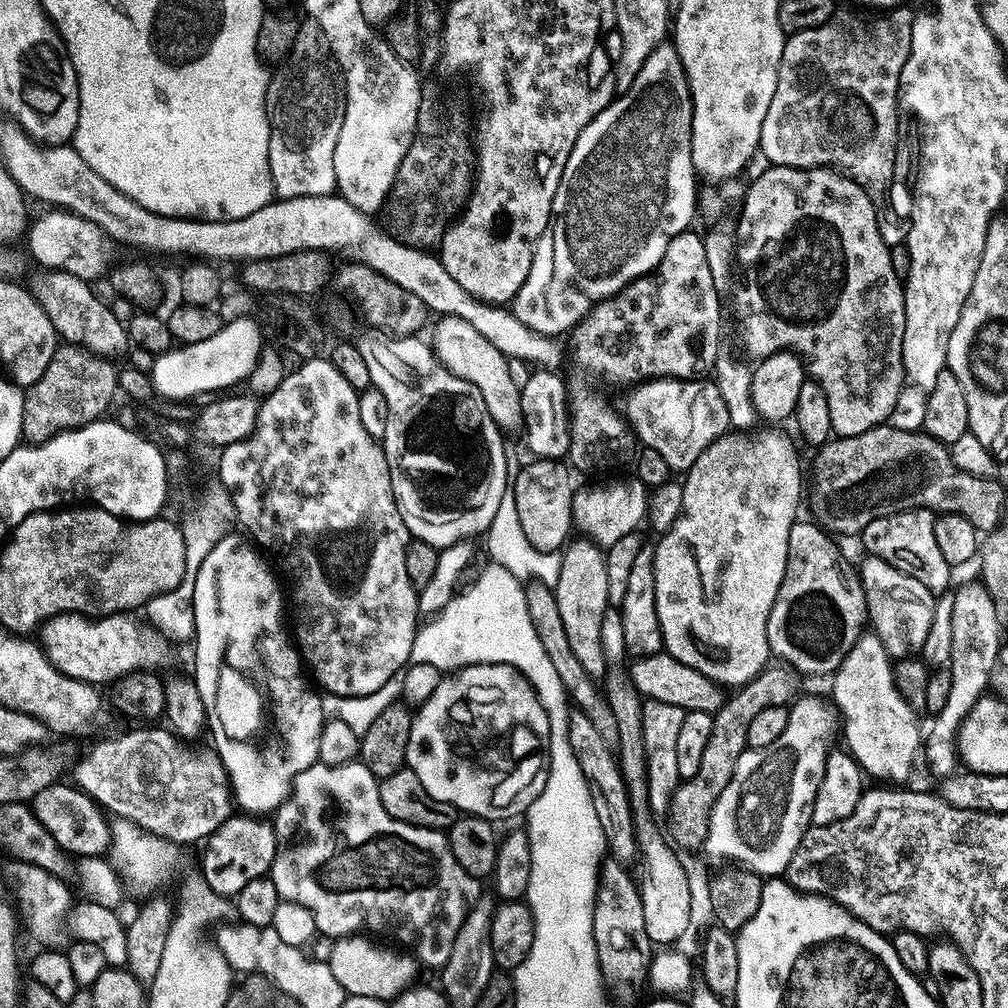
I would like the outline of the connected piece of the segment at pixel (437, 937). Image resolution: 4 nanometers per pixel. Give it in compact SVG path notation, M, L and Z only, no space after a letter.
M317 762L302 770L294 778L292 790L289 792L287 800L274 813L274 827L276 829L276 853L274 854L270 877L274 886L277 887L279 899L305 907L313 915L316 931L320 936L339 938L367 932L389 932L394 939L401 940L404 943L401 945L405 949L414 953L417 961L423 967L425 964L426 967L433 968L433 970L443 968L446 958L450 958L450 946L454 946L454 938L458 938L458 930L462 926L466 914L481 895L481 881L477 879L473 884L462 884L462 882L446 884L446 880L442 880L442 884L440 884L440 878L444 876L444 872L448 868L457 868L460 865L458 858L454 858L454 854L450 850L447 835L435 828L421 828L418 824L407 824L390 814L386 814L386 806L382 806L378 778L374 774L370 774L370 770L363 762L351 762L342 765L328 765Z

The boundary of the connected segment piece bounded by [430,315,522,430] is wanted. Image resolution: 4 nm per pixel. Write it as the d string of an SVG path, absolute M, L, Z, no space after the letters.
M443 315L437 320L439 321L432 328L432 340L430 339L430 347L436 353L436 357L458 378L478 386L486 402L486 410L490 410L494 422L501 430L519 429L522 424L521 385L518 380L516 384L511 370L508 369L508 357L501 354L482 334L478 334L478 330L470 326L470 322L458 316Z

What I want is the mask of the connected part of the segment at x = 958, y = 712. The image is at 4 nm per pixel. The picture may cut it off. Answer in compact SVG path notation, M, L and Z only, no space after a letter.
M979 582L973 584L964 584L960 589L952 592L954 598L953 617L951 619L951 651L952 656L947 668L950 670L950 695L946 706L938 710L932 717L932 725L927 725L926 731L922 736L922 756L928 759L928 764L932 767L932 772L936 778L943 778L957 771L958 768L958 737L960 726L966 714L978 702L980 697L989 691L990 681L992 679L992 670L996 665L996 659L1002 647L1000 641L1000 628L1002 621L998 614L994 614L994 602L990 600L990 594L986 586Z

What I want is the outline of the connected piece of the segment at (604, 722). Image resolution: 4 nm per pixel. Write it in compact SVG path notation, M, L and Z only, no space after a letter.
M532 582L524 589L526 594L526 610L530 610L530 622L534 622L534 630L538 630L538 638L545 648L546 654L550 657L550 662L558 669L558 675L562 677L562 686L566 686L569 701L581 712L590 718L590 722L602 734L602 738L607 744L615 745L618 738L617 719L614 718L613 711L607 704L607 698L598 687L597 681L586 674L585 668L578 662L574 655L574 649L570 646L570 641L566 639L566 629L562 626L562 614L558 611L555 591L551 587L539 582Z

